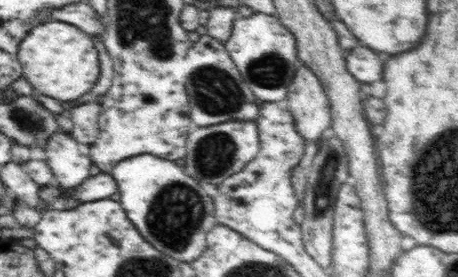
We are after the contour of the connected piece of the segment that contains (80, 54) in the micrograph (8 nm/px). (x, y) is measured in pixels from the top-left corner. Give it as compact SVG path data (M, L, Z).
M48 20L37 24L20 41L18 60L24 70L24 78L32 84L36 95L44 95L62 102L77 100L92 91L98 80L98 52L92 46L89 34L84 34L72 24Z

